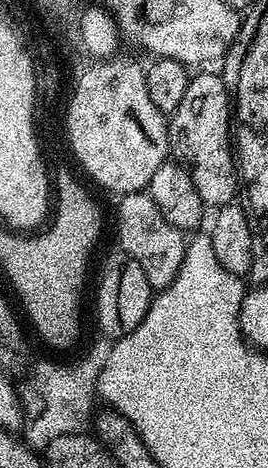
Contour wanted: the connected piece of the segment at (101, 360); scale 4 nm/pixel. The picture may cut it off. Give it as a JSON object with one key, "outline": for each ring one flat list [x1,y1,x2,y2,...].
{"outline":[[107,342,96,343,77,363,44,363,33,373,32,391,36,394,37,401,40,402,40,412,37,413,36,420,33,423,31,420,23,428,23,442,27,443,33,449,43,449,50,445,50,441,54,441,54,437,78,435,87,428,84,427,87,423,89,426,90,420,94,415,94,410,92,411,92,395,94,399,94,396,97,394,96,382,102,373,102,365,106,365,108,349,109,344]]}

